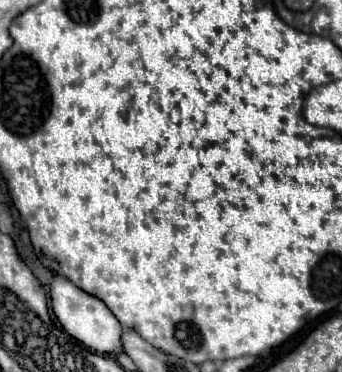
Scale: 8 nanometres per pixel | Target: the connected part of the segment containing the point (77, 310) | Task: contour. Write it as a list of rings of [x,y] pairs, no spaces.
[[[55,276],[53,284],[51,284],[51,306],[53,306],[53,312],[55,312],[57,320],[65,328],[65,332],[71,334],[75,340],[83,342],[93,352],[97,352],[101,356],[105,356],[105,354],[115,356],[115,354],[123,352],[123,348],[121,348],[123,326],[99,298],[83,292],[81,288],[71,284],[63,276]]]

